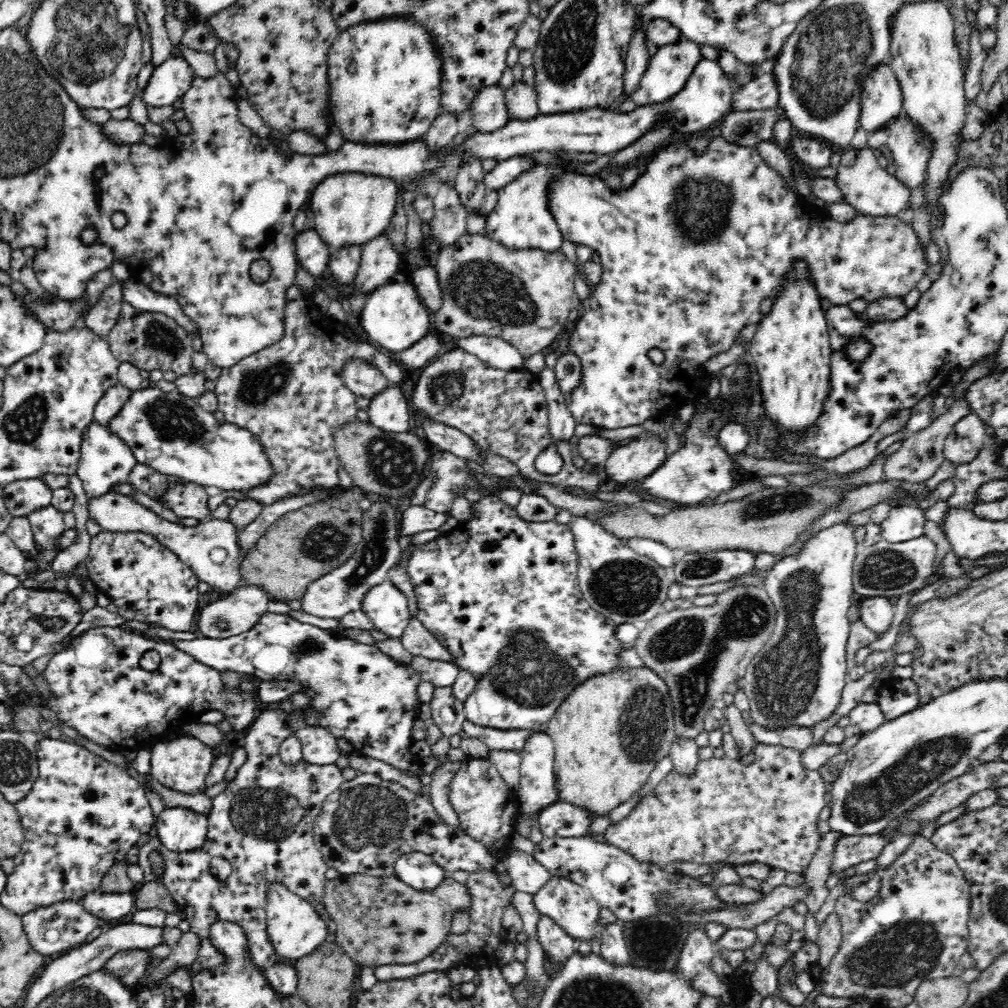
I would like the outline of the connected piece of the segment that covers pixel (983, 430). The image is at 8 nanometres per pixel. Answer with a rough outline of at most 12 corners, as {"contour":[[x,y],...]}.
{"contour":[[974,412],[956,422],[943,453],[972,462],[992,434]]}

